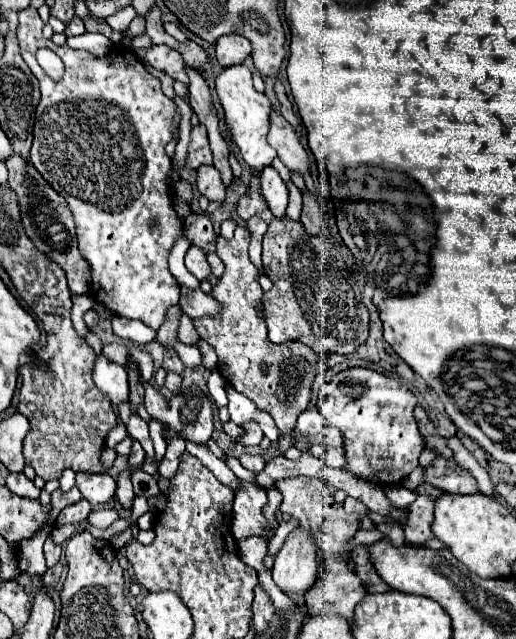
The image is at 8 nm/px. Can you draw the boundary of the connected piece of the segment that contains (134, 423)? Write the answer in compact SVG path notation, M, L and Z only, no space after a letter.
M131 414L131 416L129 416L129 420L125 422L125 426L127 426L129 436L141 442L141 446L143 446L143 450L145 450L147 458L149 458L149 460L153 460L153 458L155 458L155 452L153 452L153 444L151 444L151 438L149 438L147 422L145 422L143 418L139 418L137 414Z

